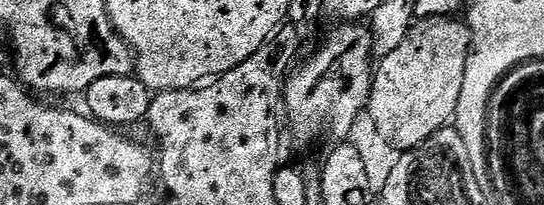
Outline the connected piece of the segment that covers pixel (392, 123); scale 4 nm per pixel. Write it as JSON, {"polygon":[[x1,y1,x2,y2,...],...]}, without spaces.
{"polygon":[[447,16,437,20,426,20,421,24,415,25,410,31,410,35,404,40,404,44,400,44,400,48,396,48,396,52,392,52,386,58,381,59,377,63,376,69,372,74,372,81,370,83,370,100,368,103,368,115,374,121,374,126,378,129,378,134,390,146,395,146,398,152,405,152,414,150,420,144,424,144,424,140,428,140,428,136,432,136,437,130,441,130,443,126,447,125,453,119,456,112,456,104,460,100,460,88,464,88,464,68,466,61,470,55,470,28,465,21,454,22,453,17]]}

